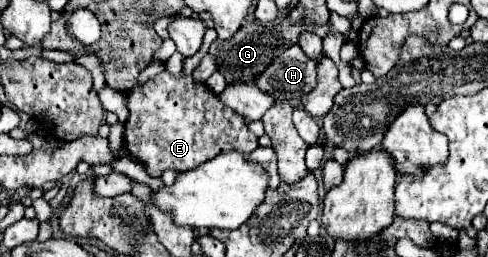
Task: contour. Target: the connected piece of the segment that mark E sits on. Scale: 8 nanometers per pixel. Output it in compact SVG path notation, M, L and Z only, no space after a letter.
M161 72L147 84L135 86L131 92L127 92L127 100L129 100L129 120L125 122L123 146L135 160L139 160L147 168L151 176L161 176L163 170L185 172L197 168L199 164L215 158L221 152L237 150L249 154L257 148L257 136L249 132L241 114L229 110L229 106L225 106L219 100L219 96L213 94L205 84L195 86L191 76L185 74L173 76L169 72Z

